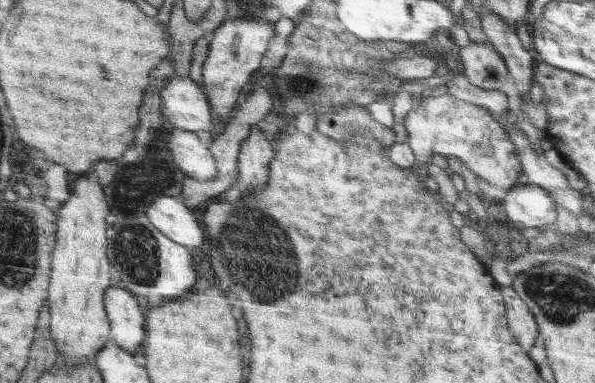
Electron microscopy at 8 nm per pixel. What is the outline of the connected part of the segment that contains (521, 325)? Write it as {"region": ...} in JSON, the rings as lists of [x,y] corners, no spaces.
{"region":[[[511,286],[500,287],[500,293],[504,295],[504,301],[508,307],[506,319],[508,319],[510,331],[518,339],[520,347],[524,347],[524,351],[530,351],[536,341],[536,335],[538,335],[538,327],[534,323],[532,313],[528,311],[528,306],[520,299],[519,295],[516,295]]]}

